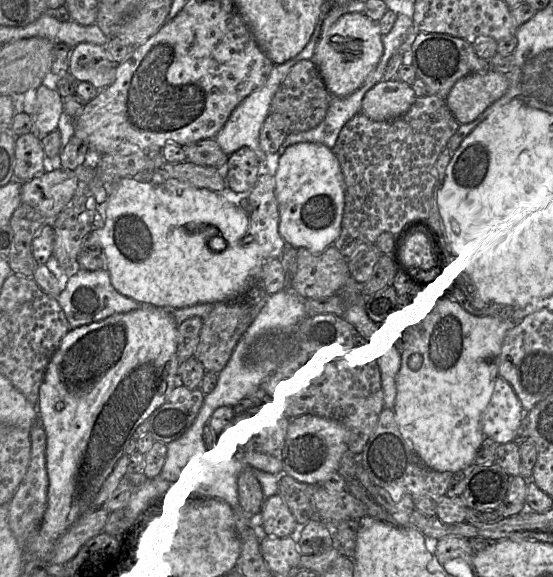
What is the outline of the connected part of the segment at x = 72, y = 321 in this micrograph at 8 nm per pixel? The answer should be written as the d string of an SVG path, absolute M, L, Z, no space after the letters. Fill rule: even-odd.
M105 268L99 271L80 269L69 278L66 287L57 300L71 329L102 321L115 314L128 313L142 307L140 303L122 295L113 287L110 274Z

